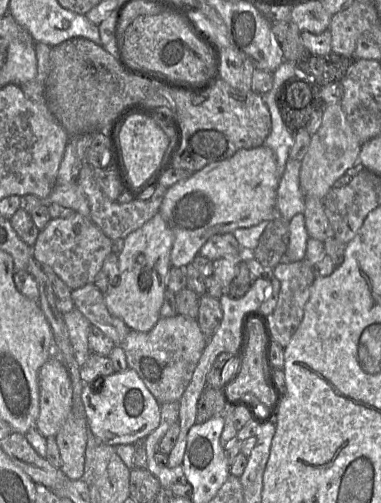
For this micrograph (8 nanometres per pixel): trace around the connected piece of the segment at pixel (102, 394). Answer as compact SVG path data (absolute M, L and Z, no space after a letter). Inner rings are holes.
M127 368L85 384L82 403L89 431L110 446L134 444L145 439L160 423L160 405L145 386L137 372ZM101 383L99 390L95 385Z

